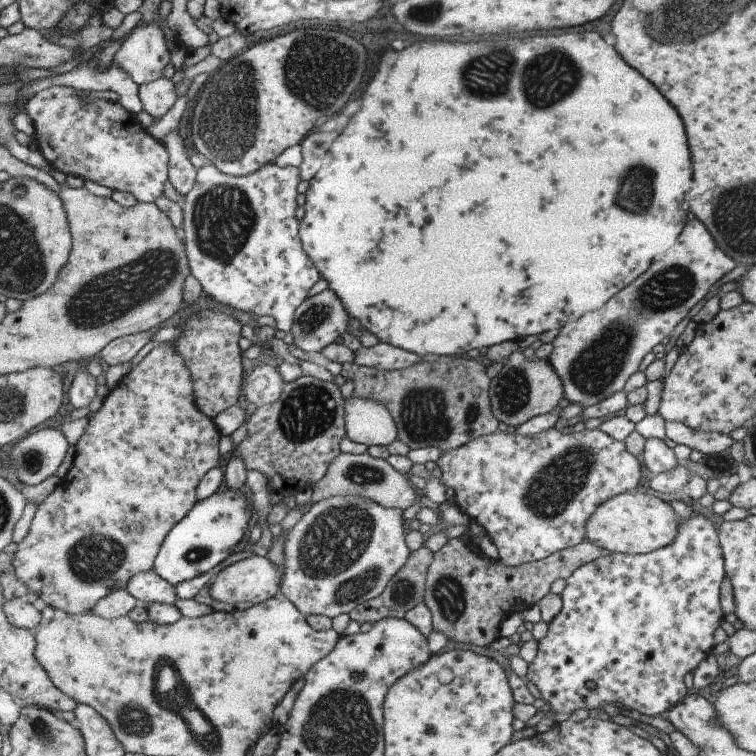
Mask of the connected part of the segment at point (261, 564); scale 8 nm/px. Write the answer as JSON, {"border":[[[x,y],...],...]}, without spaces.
{"border":[[[253,555],[220,571],[212,585],[209,593],[217,602],[252,602],[253,604],[264,603],[267,599],[282,595],[283,566],[278,567],[266,556]]]}

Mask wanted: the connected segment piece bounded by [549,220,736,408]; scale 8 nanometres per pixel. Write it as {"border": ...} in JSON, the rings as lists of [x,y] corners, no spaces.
{"border":[[[697,220],[687,222],[681,230],[681,236],[677,236],[675,244],[667,248],[663,254],[655,256],[649,268],[641,276],[637,276],[637,280],[633,280],[629,288],[617,292],[617,296],[613,296],[613,300],[605,304],[605,308],[589,312],[589,316],[581,316],[581,320],[567,324],[561,330],[559,338],[553,340],[553,351],[549,359],[564,381],[565,397],[568,402],[580,404],[585,408],[623,389],[625,381],[637,370],[643,356],[665,336],[670,335],[675,325],[709,292],[709,288],[713,284],[718,284],[721,276],[735,267],[736,262],[732,258],[727,258],[713,244],[703,224],[699,224]]]}

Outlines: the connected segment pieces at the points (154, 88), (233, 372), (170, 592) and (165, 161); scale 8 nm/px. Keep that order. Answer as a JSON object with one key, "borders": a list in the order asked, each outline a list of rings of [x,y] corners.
{"borders":[[[[161,77],[156,81],[140,85],[140,97],[145,112],[152,118],[161,118],[175,106],[180,96],[175,92],[175,84],[170,79]]],[[[200,312],[200,317],[191,319],[180,324],[184,328],[184,336],[181,337],[174,347],[177,352],[184,356],[192,370],[194,378],[194,395],[196,405],[208,417],[218,417],[226,408],[234,407],[243,395],[243,351],[239,348],[241,338],[241,323],[234,320],[225,312]]],[[[154,569],[135,575],[125,589],[145,605],[151,603],[173,605],[177,598],[175,585],[161,578]]],[[[53,85],[33,96],[25,108],[25,113],[32,119],[39,150],[53,169],[79,176],[83,181],[92,180],[113,191],[127,191],[134,194],[141,203],[153,203],[163,196],[167,180],[170,180],[168,149],[141,126],[135,114],[129,112],[125,105],[105,99],[89,100],[87,96],[81,96],[80,90]]]]}

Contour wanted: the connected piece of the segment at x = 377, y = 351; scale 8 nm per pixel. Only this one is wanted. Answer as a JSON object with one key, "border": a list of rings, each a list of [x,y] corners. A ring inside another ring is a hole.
{"border":[[[381,340],[372,347],[365,348],[361,346],[354,353],[356,355],[353,363],[361,367],[379,369],[380,371],[406,369],[425,359],[417,353],[409,352]]]}

